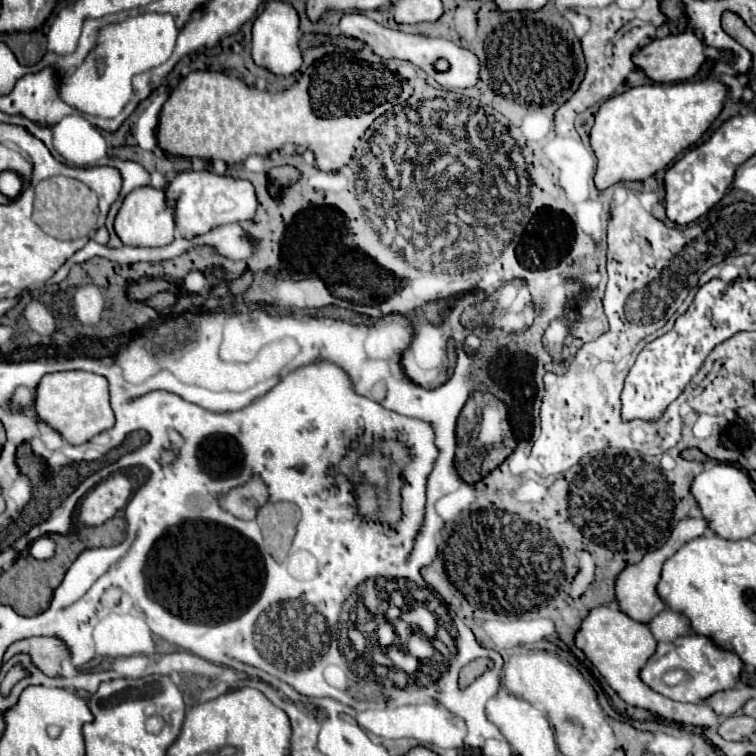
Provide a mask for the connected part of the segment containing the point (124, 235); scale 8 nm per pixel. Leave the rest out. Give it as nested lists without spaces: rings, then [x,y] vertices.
[[[139,187],[131,191],[117,217],[115,217],[115,233],[123,241],[123,245],[135,245],[135,247],[163,247],[169,245],[175,239],[175,221],[173,221],[173,209],[165,205],[165,191],[153,189],[153,187]]]

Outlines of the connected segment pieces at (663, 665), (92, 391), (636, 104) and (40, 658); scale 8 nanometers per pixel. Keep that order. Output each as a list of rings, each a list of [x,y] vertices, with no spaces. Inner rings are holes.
[[[683,635],[677,637],[675,641],[657,643],[657,651],[651,655],[651,659],[645,663],[645,667],[641,669],[639,677],[645,685],[649,685],[653,691],[673,699],[673,701],[685,701],[685,703],[701,703],[703,699],[707,699],[709,695],[713,695],[715,691],[725,691],[735,687],[737,677],[741,673],[741,659],[731,653],[731,651],[723,651],[719,647],[715,647],[715,643],[709,637],[703,635]],[[671,667],[675,669],[683,669],[687,673],[687,681],[681,681],[675,687],[669,687],[663,683],[663,675],[667,671],[671,671]]]
[[[63,371],[45,375],[37,385],[33,409],[37,417],[55,429],[69,445],[83,445],[95,435],[111,429],[115,423],[115,415],[109,405],[107,379],[87,371]]]
[[[719,81],[651,83],[629,89],[601,103],[589,141],[597,157],[595,187],[605,191],[621,181],[645,181],[669,167],[689,145],[697,143],[723,109],[727,87]]]
[[[29,637],[29,639],[15,641],[5,651],[3,661],[9,661],[17,653],[27,653],[31,657],[33,665],[49,677],[61,675],[61,663],[65,659],[69,659],[67,647],[57,637]]]

